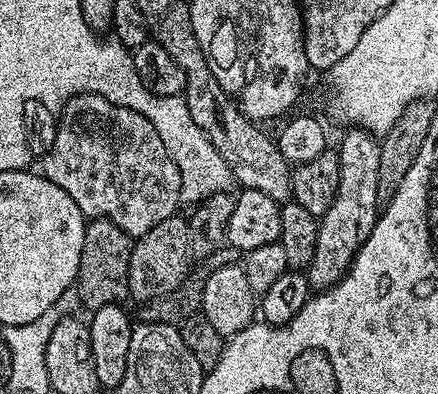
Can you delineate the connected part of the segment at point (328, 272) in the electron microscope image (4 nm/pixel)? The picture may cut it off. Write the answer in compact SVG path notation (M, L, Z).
M349 127L340 140L340 169L338 170L338 194L330 202L330 210L319 217L318 246L314 246L314 258L306 269L309 289L333 288L339 280L348 275L358 250L370 238L376 225L382 197L378 190L378 162L380 161L380 140L363 128Z

